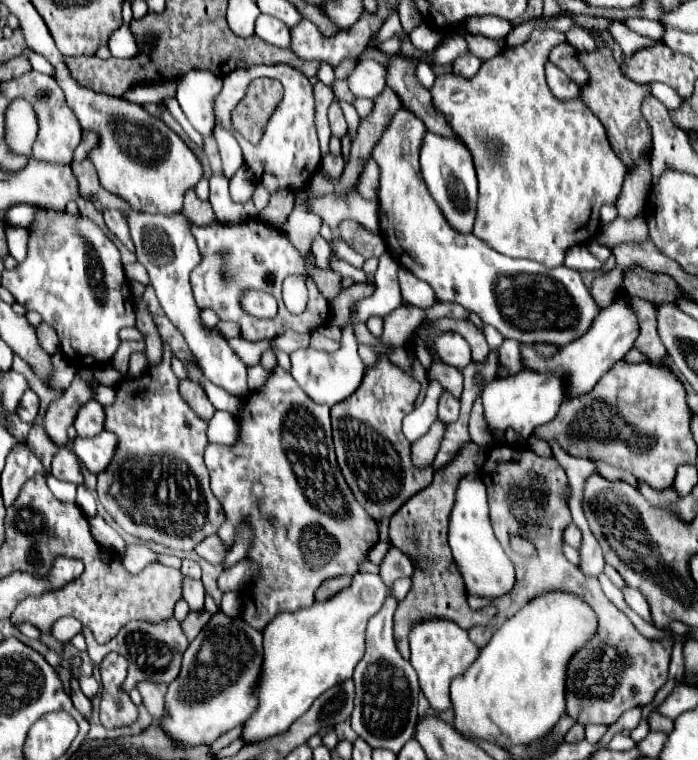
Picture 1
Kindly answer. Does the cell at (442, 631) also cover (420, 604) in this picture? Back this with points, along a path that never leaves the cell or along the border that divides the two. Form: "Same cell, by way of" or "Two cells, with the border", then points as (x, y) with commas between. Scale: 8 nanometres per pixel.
Two cells, with the border (409, 660), (411, 657), (409, 634), (415, 627), (415, 624), (425, 620), (443, 619), (454, 622), (456, 625), (467, 630)

